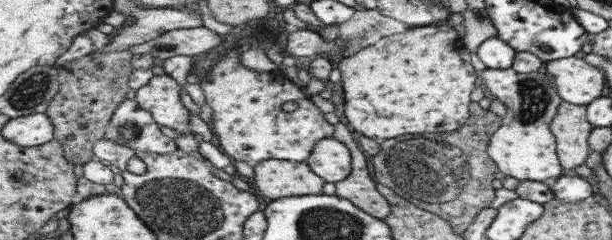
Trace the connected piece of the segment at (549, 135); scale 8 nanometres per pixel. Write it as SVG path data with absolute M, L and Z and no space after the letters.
M546 65L532 73L522 73L510 69L490 69L486 67L478 73L480 85L488 95L498 98L508 108L503 116L503 124L494 133L490 143L490 155L500 171L508 177L520 181L553 181L566 174L557 152L557 136L550 123L553 123L562 105L554 77L548 74Z

